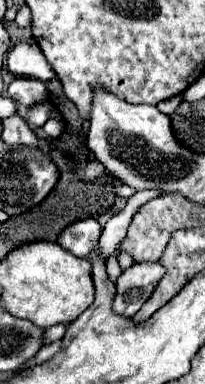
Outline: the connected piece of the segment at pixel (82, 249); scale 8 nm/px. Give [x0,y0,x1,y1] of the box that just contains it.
[58,219,102,257]

